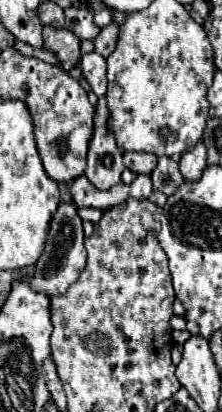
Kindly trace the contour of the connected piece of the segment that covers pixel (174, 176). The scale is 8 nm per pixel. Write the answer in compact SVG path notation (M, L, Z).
M169 157L159 159L157 167L151 173L151 179L153 179L153 189L165 193L167 197L173 195L179 189L179 185L185 183L181 173L179 173L179 163L175 163Z

